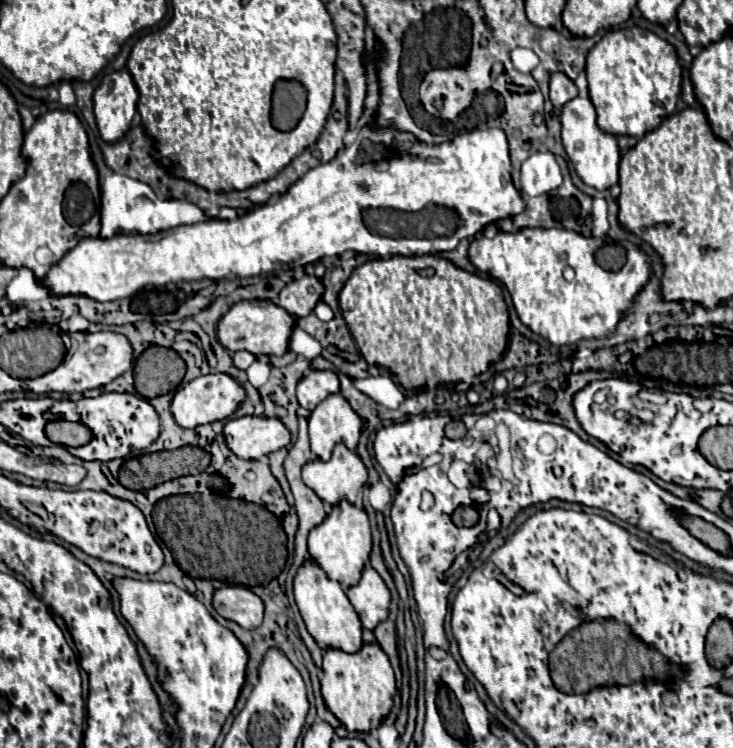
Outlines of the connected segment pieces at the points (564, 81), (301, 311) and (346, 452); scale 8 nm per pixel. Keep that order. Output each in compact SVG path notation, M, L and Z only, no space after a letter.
M553 72L549 78L549 98L555 110L561 110L561 106L575 96L577 96L577 88L573 80L569 80L563 72Z
M305 274L299 280L289 282L279 294L279 306L285 308L291 316L303 318L313 312L317 300L323 296L323 284L315 278Z
M337 444L327 462L313 458L305 464L303 482L329 504L337 504L339 500L355 504L359 490L367 482L367 468L353 450Z

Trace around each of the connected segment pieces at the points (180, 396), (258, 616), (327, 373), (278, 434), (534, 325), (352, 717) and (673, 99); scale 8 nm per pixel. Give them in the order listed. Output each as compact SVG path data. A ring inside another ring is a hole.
M207 374L207 376L199 376L199 378L191 380L187 386L183 386L175 392L175 398L171 402L171 412L179 426L195 428L201 424L211 424L211 422L229 418L243 400L245 400L245 390L231 376Z
M225 586L213 594L215 610L247 630L263 624L263 602L245 586Z
M309 370L297 384L297 400L307 410L335 392L339 392L339 378L333 370Z
M241 416L223 428L229 450L243 460L259 460L283 446L289 446L289 430L277 418Z
M523 228L513 234L497 232L493 238L473 240L469 260L509 290L517 316L529 330L553 346L569 346L583 338L613 336L619 320L633 308L637 292L651 280L649 256L635 244L625 242L627 262L619 272L607 272L593 260L597 248L597 238L563 228ZM567 266L575 272L571 282L563 278Z
M373 642L363 644L355 654L347 654L335 648L325 648L321 694L327 708L349 728L369 732L375 730L389 714L395 694L395 674L385 650Z
M639 26L607 32L587 54L589 98L597 110L597 124L609 134L643 138L675 112L681 92L677 50L657 34Z

